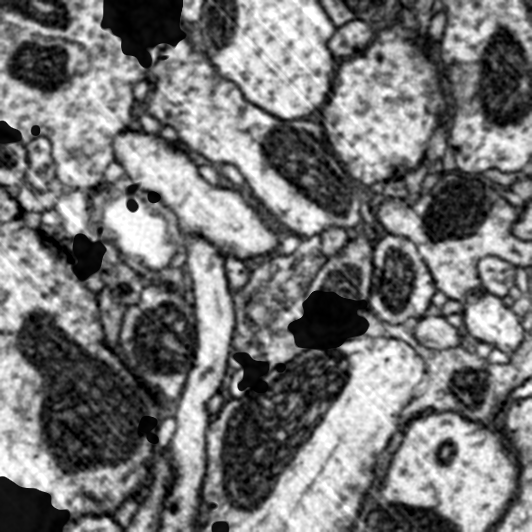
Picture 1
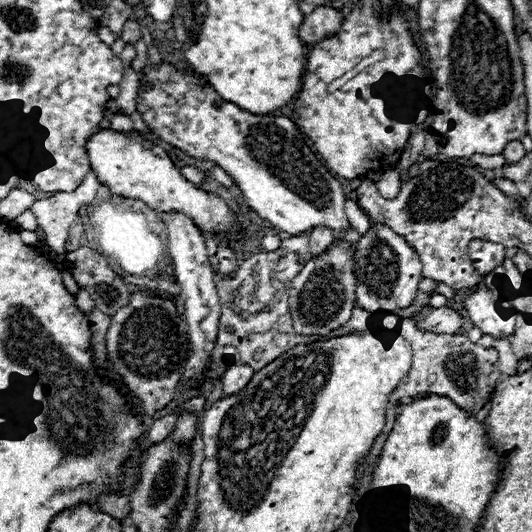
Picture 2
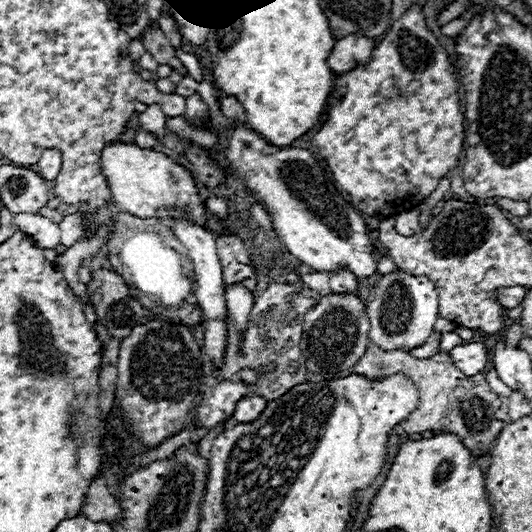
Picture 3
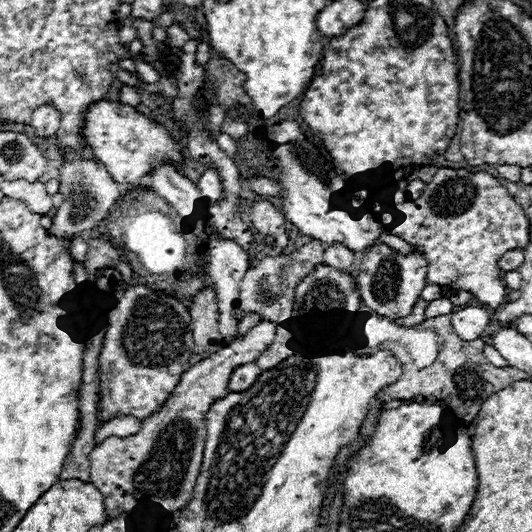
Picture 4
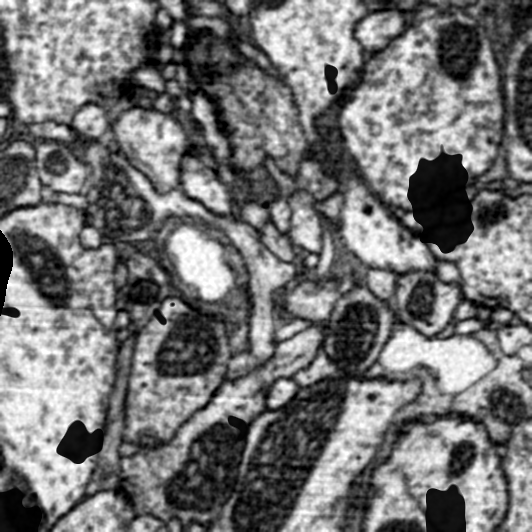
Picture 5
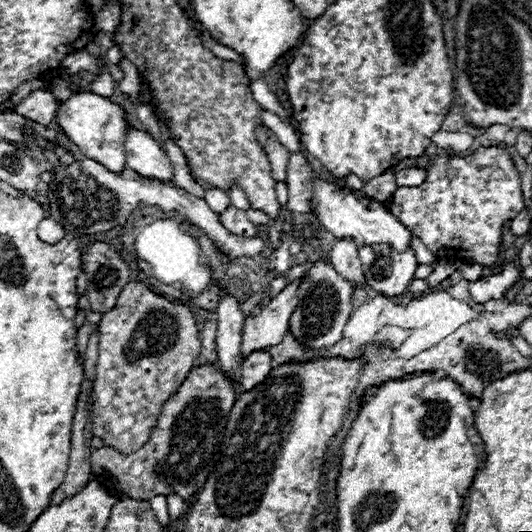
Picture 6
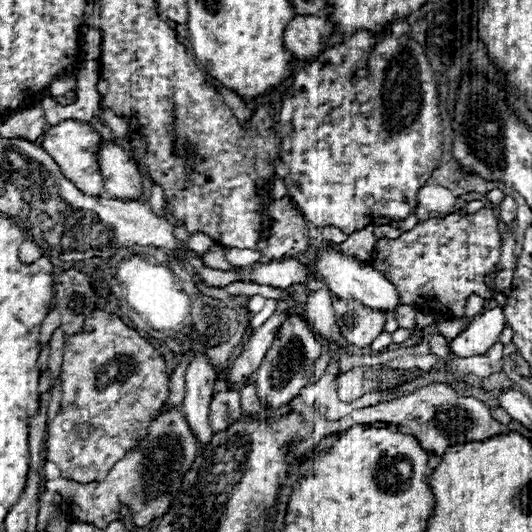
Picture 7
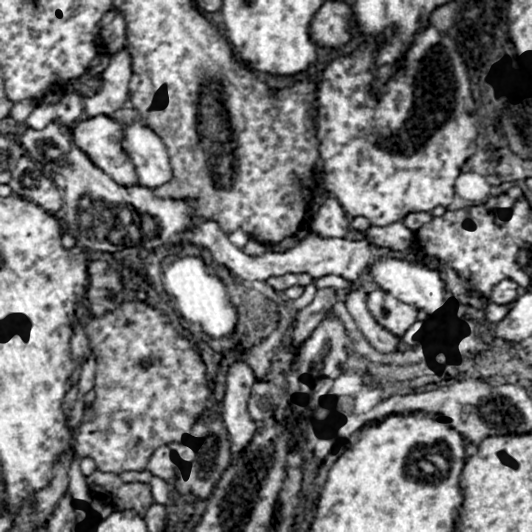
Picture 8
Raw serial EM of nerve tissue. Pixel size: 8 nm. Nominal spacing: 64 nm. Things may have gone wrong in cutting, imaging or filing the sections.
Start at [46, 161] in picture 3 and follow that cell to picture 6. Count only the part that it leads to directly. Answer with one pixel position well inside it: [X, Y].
[41, 107]

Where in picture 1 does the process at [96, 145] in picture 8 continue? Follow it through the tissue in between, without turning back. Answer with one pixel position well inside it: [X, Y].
[155, 166]

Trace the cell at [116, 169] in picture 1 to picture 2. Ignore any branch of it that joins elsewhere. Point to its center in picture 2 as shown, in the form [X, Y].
[56, 216]

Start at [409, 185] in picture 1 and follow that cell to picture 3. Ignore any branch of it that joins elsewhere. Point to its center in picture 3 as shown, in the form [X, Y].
[408, 225]

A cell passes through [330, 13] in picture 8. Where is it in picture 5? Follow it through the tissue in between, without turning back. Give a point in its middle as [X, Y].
[374, 31]

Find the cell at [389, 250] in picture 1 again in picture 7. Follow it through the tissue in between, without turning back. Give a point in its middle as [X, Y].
[357, 325]

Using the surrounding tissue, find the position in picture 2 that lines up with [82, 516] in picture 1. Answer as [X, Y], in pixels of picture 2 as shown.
[80, 520]

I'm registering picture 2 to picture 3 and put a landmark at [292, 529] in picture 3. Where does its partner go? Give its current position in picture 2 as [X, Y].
[290, 500]

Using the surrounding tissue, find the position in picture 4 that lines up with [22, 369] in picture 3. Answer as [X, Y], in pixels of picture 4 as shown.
[13, 333]

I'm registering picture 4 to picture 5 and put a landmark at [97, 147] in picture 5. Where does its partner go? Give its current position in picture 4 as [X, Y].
[57, 138]

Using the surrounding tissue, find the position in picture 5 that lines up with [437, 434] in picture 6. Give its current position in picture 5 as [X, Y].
[459, 477]

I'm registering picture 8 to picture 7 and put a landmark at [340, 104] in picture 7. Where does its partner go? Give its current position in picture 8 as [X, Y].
[372, 92]

